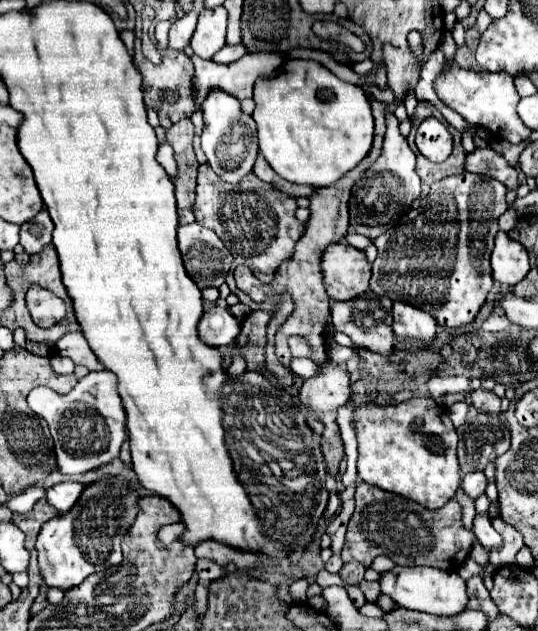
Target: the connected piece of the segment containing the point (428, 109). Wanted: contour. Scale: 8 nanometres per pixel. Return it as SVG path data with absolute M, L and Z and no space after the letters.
M422 101L422 103L418 103L418 107L416 107L416 113L414 113L412 131L410 131L410 135L408 135L408 141L410 141L410 145L414 143L414 135L416 135L416 129L418 129L418 125L420 125L420 123L422 123L426 117L438 117L438 119L440 119L440 113L438 113L438 109L436 109L432 103L428 103L428 101Z

